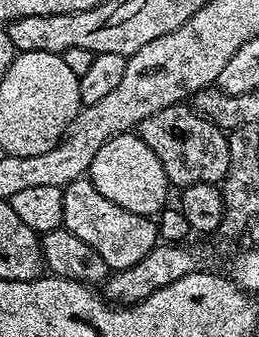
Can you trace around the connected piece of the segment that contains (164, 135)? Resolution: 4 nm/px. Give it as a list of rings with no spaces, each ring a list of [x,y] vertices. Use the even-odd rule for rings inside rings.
[[[180,104],[153,112],[153,116],[138,126],[137,133],[149,148],[153,148],[153,156],[161,160],[161,168],[165,168],[165,176],[172,187],[182,188],[202,182],[219,184],[229,172],[227,134],[190,105]]]

